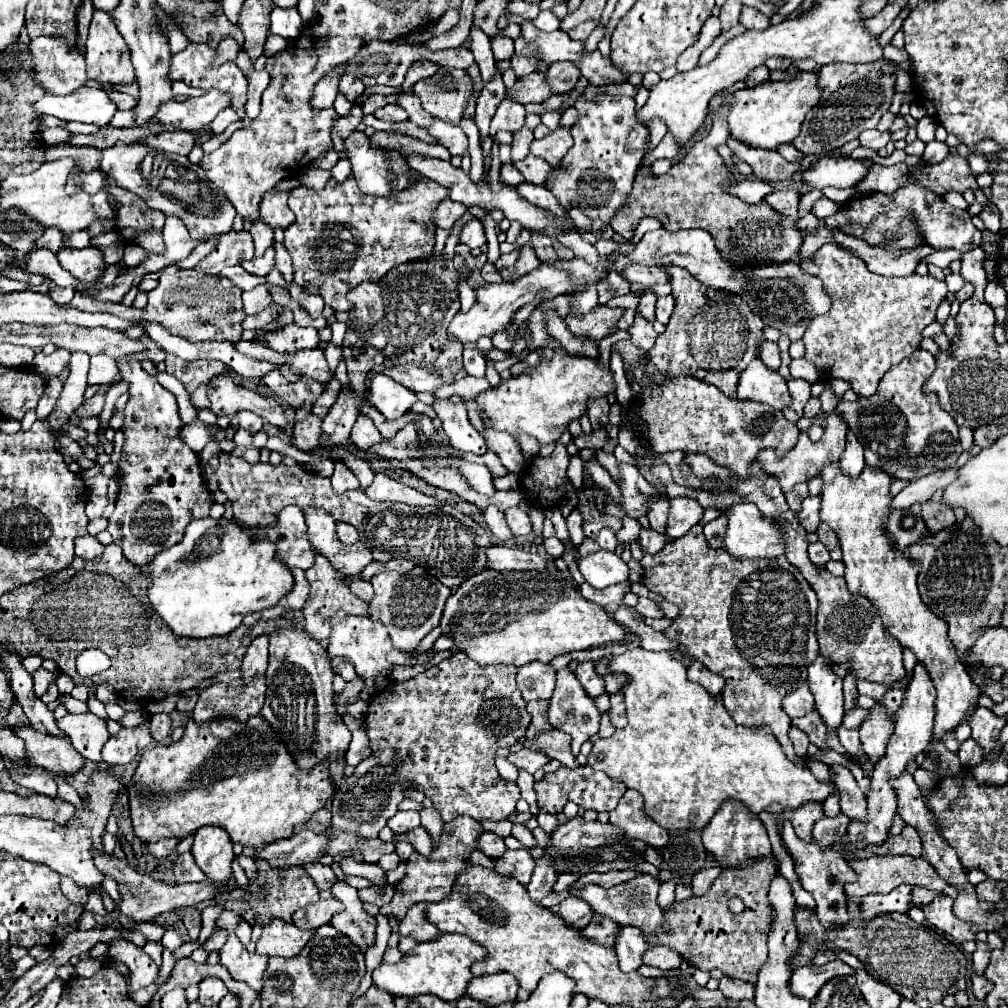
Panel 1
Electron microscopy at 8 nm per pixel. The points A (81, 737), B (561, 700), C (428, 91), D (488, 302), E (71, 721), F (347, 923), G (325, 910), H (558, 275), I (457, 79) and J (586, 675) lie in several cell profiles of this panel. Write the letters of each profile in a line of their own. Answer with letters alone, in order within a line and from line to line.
A E
B
C I
D H
F
G
J

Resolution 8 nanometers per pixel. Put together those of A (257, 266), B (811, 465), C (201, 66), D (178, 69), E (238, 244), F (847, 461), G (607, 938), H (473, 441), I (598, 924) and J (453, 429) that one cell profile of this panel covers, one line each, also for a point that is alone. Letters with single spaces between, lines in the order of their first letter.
A
B
C D
E
F
G I
H J

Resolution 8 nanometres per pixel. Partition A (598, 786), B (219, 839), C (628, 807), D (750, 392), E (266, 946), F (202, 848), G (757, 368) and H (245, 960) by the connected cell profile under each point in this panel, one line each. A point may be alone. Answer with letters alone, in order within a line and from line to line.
A
B F
C
D G
E
H

